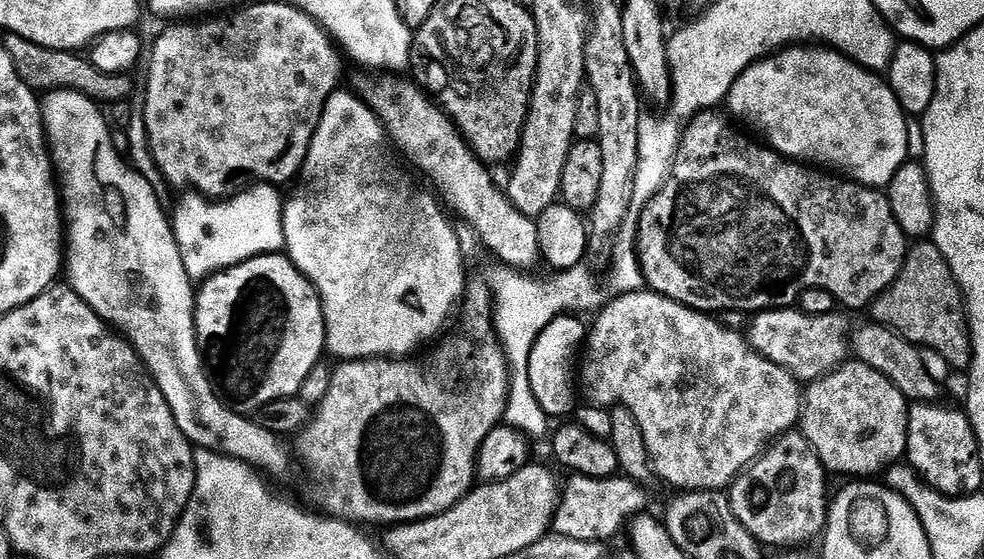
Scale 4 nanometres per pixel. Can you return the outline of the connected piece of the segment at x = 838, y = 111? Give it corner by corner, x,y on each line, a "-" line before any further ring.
789,46
751,64
734,81
726,107
732,111
734,119
753,124
768,139
767,147
781,157
831,170
851,183
863,184
865,188
884,190
906,163
906,113
888,84
876,76
879,75
875,71
863,68
827,46

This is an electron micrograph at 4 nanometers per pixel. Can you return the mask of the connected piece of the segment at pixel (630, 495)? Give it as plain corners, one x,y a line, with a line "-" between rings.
585,479
580,482
584,484
578,485
577,488
563,489
550,523
555,535
574,540
601,542
600,540
610,539
623,526
624,520
626,524
632,517
643,513
645,511
643,490
632,480
620,479

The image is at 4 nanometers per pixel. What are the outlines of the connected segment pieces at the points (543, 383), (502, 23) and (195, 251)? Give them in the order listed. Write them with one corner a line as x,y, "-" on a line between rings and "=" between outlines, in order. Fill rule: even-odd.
563,314
553,318
542,329
531,346
528,356
528,388
530,395
537,400
538,406
548,418
564,416
577,407
576,392
572,389
572,359
576,351
581,351
586,340
585,325
575,320
575,315
=
514,2
514,10
502,10
502,6
498,6
498,10
478,8
488,16
488,24
492,20
498,44
496,62
482,62
482,68
476,64
472,90
462,90
460,100
454,106
445,106
443,111
477,160
493,166
503,160
511,161
517,151
536,69
538,37
533,13
523,3
=
253,186
243,192
237,192
235,196
230,196
222,200
214,201
207,199
199,194
184,194
180,201
176,204
176,209
170,212
170,227
172,229
172,237
175,240
176,248
180,252
180,261
184,267
184,273
193,281
200,282
209,276
213,276
216,272
222,271
224,268
232,268
236,264
246,262
255,256
267,256
276,254
281,251
284,235
280,226
280,217
282,215
282,196
279,196
277,189
272,186

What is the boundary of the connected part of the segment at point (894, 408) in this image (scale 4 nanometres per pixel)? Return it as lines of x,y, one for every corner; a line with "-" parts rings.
859,362
848,363
841,363
811,381
813,384
804,392
804,409
798,412
798,431
808,440
808,445
829,473
844,474
848,476
846,478
868,478
880,469
887,469
897,459
904,443
908,408
904,393
878,374
878,370

